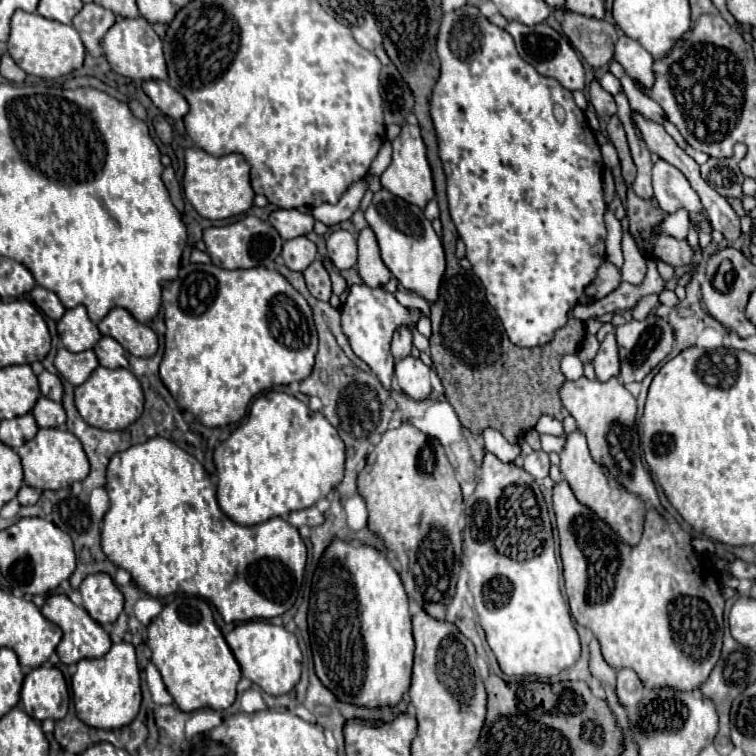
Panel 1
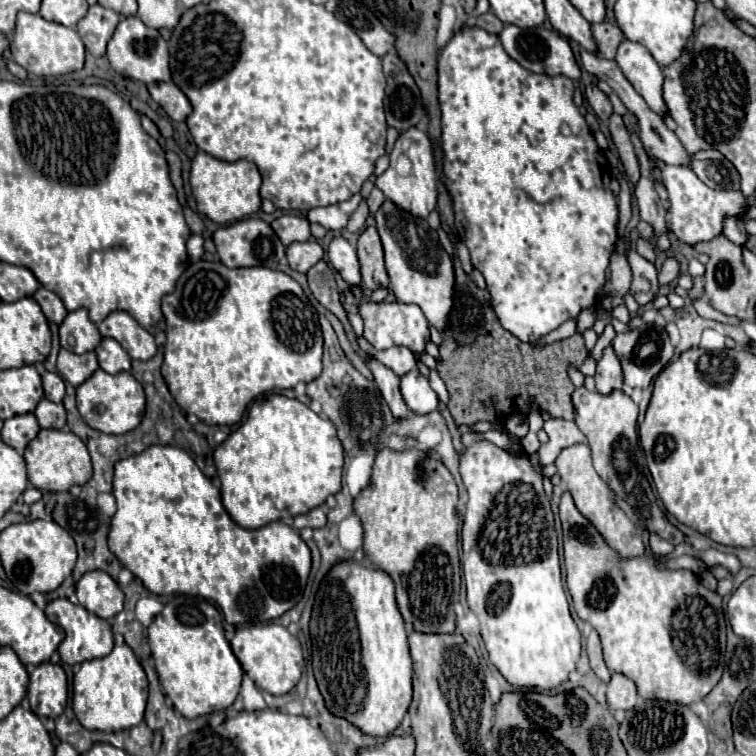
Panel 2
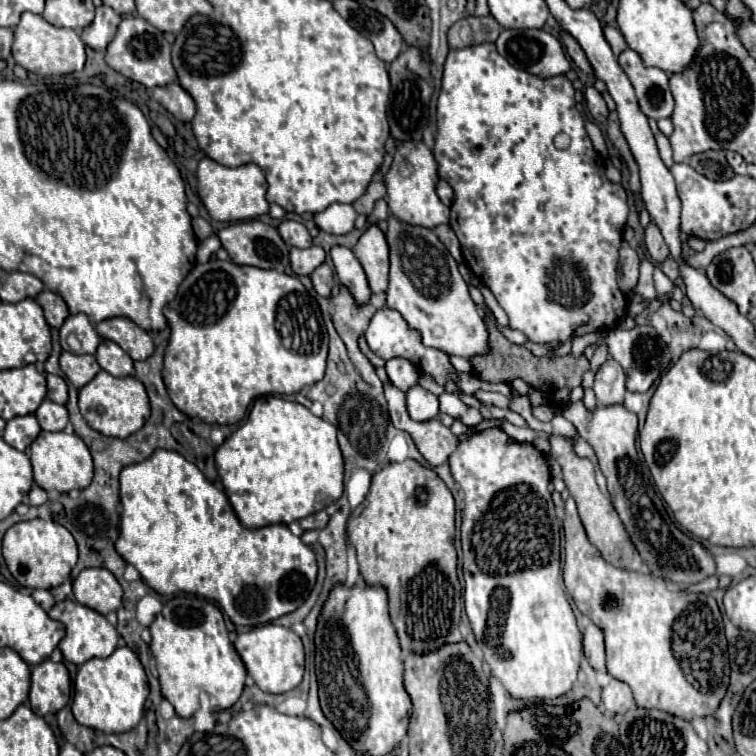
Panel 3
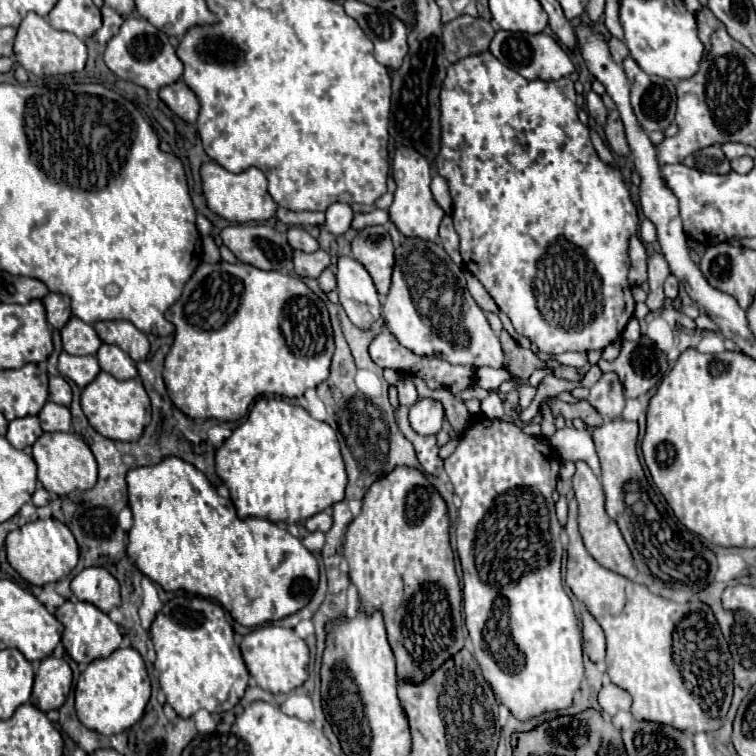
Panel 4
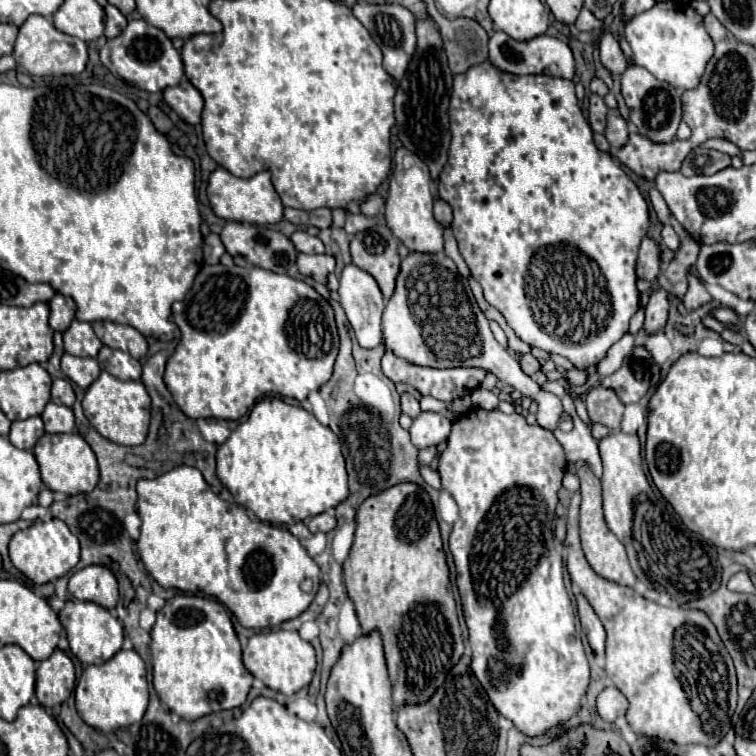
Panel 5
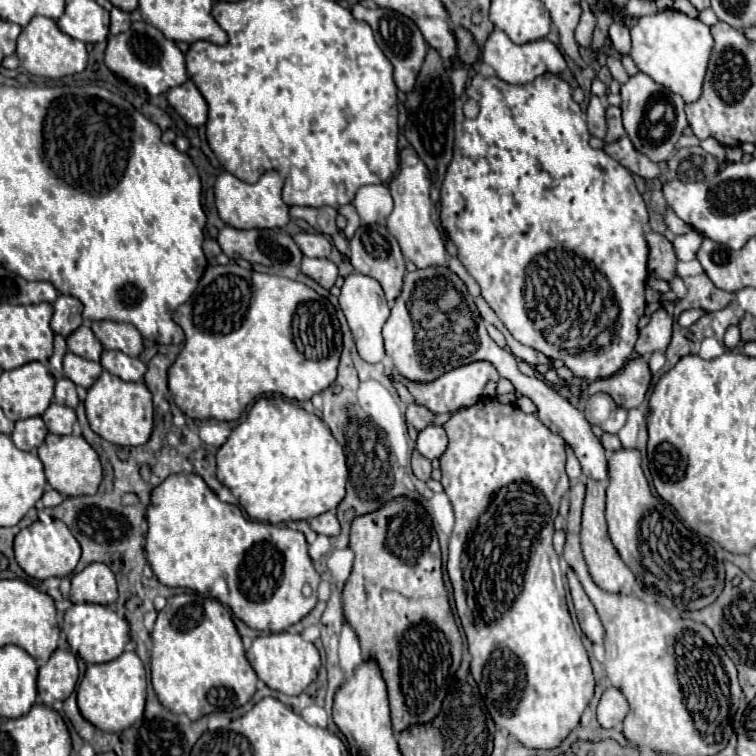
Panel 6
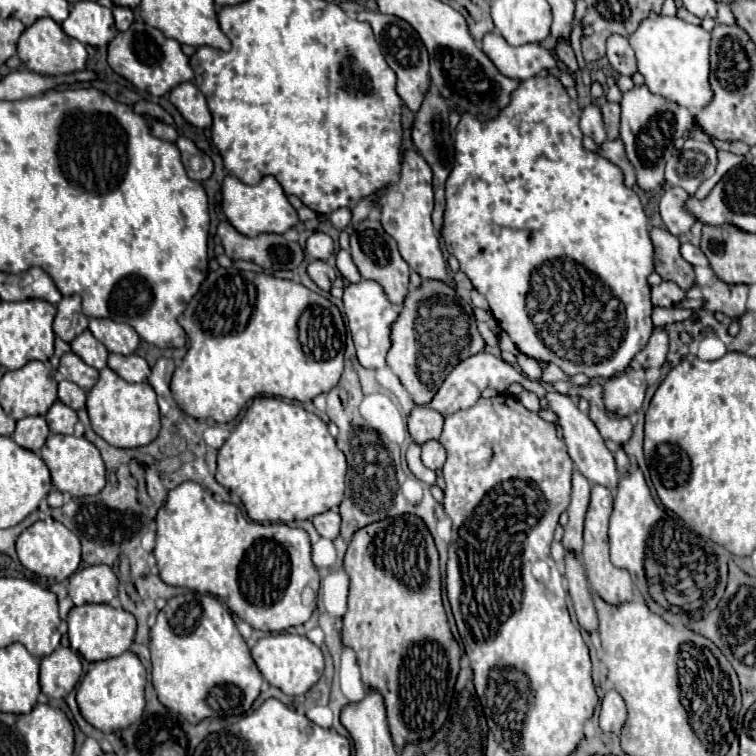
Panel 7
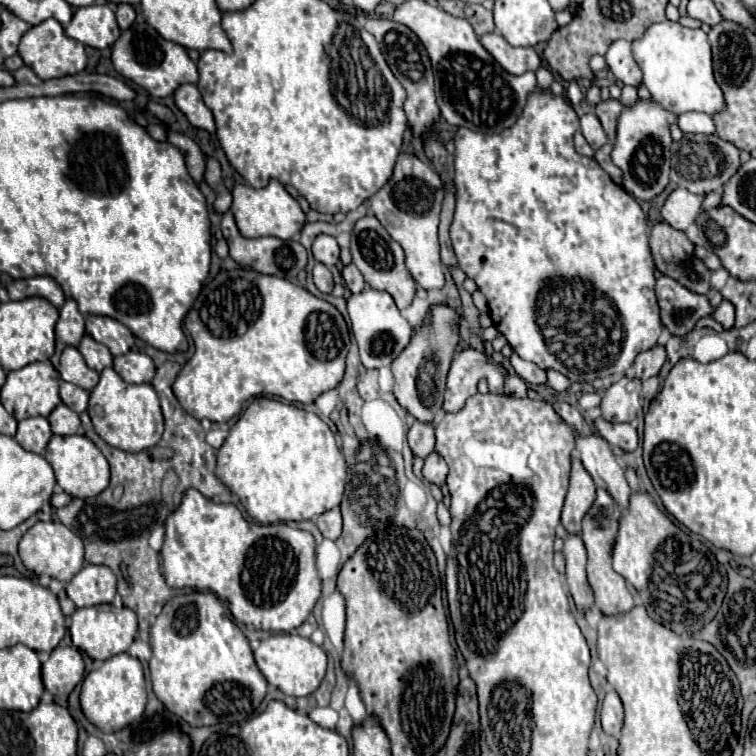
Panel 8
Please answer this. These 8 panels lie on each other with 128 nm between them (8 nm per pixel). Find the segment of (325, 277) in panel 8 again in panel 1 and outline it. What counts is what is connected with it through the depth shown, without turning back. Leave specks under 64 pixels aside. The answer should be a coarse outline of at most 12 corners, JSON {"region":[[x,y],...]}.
{"region":[[306,236],[284,242],[282,258],[290,270],[304,272],[318,248]]}

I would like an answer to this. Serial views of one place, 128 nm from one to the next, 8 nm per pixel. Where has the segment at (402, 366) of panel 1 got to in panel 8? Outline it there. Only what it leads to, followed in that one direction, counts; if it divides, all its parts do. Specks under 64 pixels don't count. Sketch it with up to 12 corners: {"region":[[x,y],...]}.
{"region":[[432,452],[424,460],[422,474],[428,482],[442,488],[448,466]]}

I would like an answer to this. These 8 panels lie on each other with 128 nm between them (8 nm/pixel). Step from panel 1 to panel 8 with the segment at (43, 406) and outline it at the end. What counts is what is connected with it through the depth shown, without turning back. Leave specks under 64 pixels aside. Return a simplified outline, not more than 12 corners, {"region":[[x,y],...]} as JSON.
{"region":[[58,404],[48,416],[54,434],[76,434],[78,414]]}

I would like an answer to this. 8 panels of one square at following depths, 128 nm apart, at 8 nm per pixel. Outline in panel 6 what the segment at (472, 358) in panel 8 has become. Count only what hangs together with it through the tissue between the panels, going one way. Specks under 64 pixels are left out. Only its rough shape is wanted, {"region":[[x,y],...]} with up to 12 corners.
{"region":[[484,360],[428,384],[400,378],[432,412],[474,406],[500,374]]}

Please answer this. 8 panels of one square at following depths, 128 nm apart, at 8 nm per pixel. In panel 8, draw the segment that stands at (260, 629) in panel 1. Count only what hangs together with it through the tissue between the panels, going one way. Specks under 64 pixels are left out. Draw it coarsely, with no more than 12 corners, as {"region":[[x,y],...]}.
{"region":[[274,634],[254,652],[264,678],[310,696],[326,652],[298,634]]}

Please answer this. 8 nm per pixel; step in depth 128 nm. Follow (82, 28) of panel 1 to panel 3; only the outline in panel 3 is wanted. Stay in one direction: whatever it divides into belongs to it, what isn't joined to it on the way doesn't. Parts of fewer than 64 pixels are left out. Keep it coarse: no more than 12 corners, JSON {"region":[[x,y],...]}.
{"region":[[108,6],[96,8],[82,32],[84,44],[106,50],[122,18]]}

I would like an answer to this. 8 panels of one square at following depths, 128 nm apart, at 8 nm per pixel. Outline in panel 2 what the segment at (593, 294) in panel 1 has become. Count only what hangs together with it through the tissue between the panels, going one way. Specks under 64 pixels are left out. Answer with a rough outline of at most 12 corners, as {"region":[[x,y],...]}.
{"region":[[612,254],[606,292],[626,296],[632,268],[626,254]]}

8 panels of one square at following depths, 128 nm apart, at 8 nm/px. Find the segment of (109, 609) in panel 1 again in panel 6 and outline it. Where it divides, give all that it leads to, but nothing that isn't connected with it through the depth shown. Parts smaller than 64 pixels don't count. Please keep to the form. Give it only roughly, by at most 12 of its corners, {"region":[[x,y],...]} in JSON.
{"region":[[94,562],[72,576],[76,602],[112,604],[116,578]]}

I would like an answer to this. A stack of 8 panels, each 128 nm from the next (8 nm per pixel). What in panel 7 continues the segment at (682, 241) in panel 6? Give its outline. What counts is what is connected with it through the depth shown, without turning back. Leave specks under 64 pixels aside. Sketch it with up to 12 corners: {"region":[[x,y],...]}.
{"region":[[684,242],[680,252],[694,266],[708,266],[700,246]]}

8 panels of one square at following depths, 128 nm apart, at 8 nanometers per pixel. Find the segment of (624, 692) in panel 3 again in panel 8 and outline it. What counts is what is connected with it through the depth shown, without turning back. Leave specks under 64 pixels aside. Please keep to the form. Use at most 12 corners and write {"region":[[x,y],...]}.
{"region":[[612,690],[602,700],[602,728],[620,738],[624,712]]}

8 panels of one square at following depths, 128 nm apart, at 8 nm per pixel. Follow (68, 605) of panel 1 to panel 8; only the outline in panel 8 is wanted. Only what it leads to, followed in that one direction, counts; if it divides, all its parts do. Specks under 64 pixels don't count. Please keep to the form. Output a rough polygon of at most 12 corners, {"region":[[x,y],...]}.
{"region":[[126,606],[70,616],[72,644],[92,660],[126,652],[138,632]]}

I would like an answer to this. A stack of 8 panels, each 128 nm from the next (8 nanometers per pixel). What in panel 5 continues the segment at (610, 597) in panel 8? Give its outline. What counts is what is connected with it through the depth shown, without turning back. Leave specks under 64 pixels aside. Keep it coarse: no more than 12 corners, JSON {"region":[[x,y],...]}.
{"region":[[588,466],[580,478],[580,538],[592,570],[634,586],[624,544],[602,514],[600,480]]}

